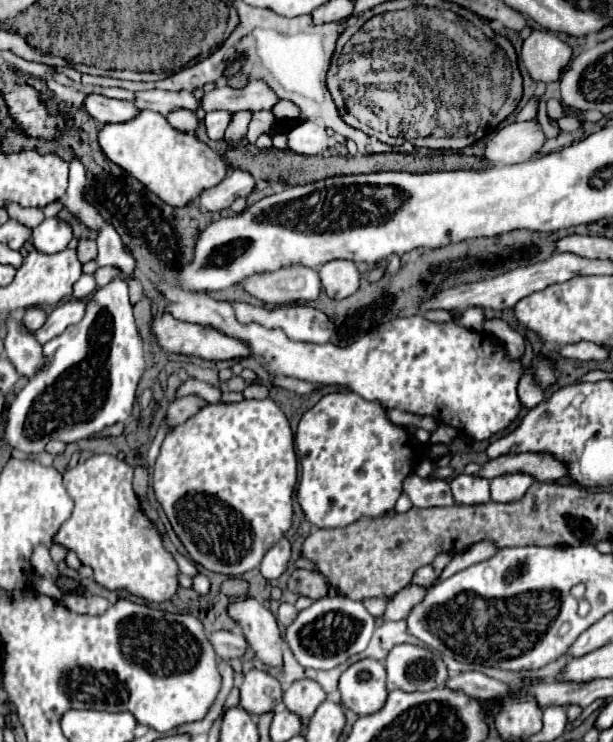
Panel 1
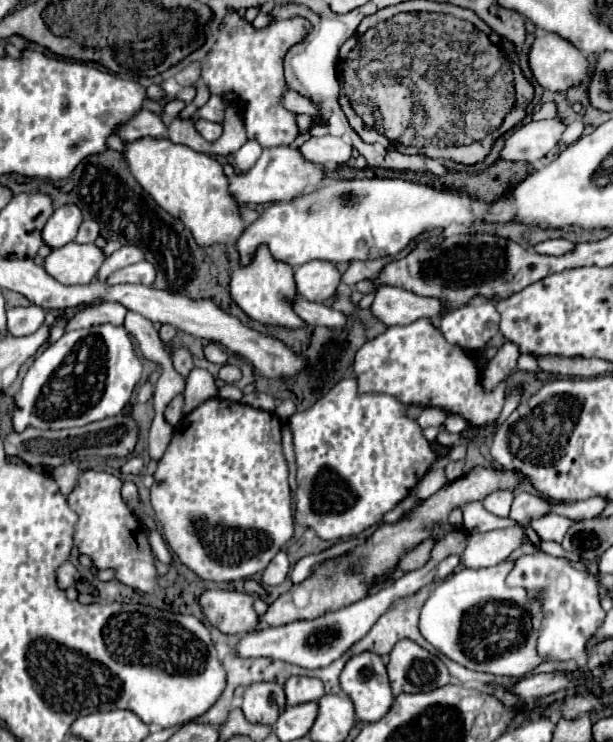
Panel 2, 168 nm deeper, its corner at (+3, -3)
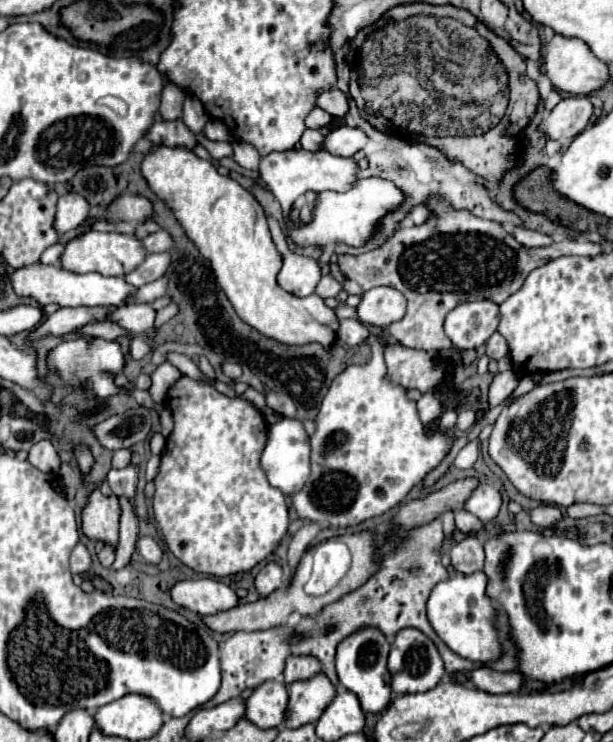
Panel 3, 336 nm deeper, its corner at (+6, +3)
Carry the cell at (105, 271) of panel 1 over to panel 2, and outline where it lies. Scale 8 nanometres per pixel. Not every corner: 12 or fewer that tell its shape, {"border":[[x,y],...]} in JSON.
{"border":[[137,262],[113,272],[105,284],[153,284],[155,270]]}

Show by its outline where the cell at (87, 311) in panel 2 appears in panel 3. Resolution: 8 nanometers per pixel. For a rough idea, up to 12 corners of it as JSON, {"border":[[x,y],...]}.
{"border":[[150,304],[120,306],[110,316],[128,334],[154,328]]}

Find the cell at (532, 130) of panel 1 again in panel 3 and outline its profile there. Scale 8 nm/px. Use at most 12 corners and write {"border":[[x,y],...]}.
{"border":[[588,96],[564,98],[540,124],[550,140],[570,142],[588,126]]}

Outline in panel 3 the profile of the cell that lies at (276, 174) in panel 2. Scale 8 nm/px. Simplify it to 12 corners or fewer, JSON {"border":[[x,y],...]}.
{"border":[[326,150],[272,152],[262,180],[290,206],[308,190],[346,192],[358,180],[354,158]]}

